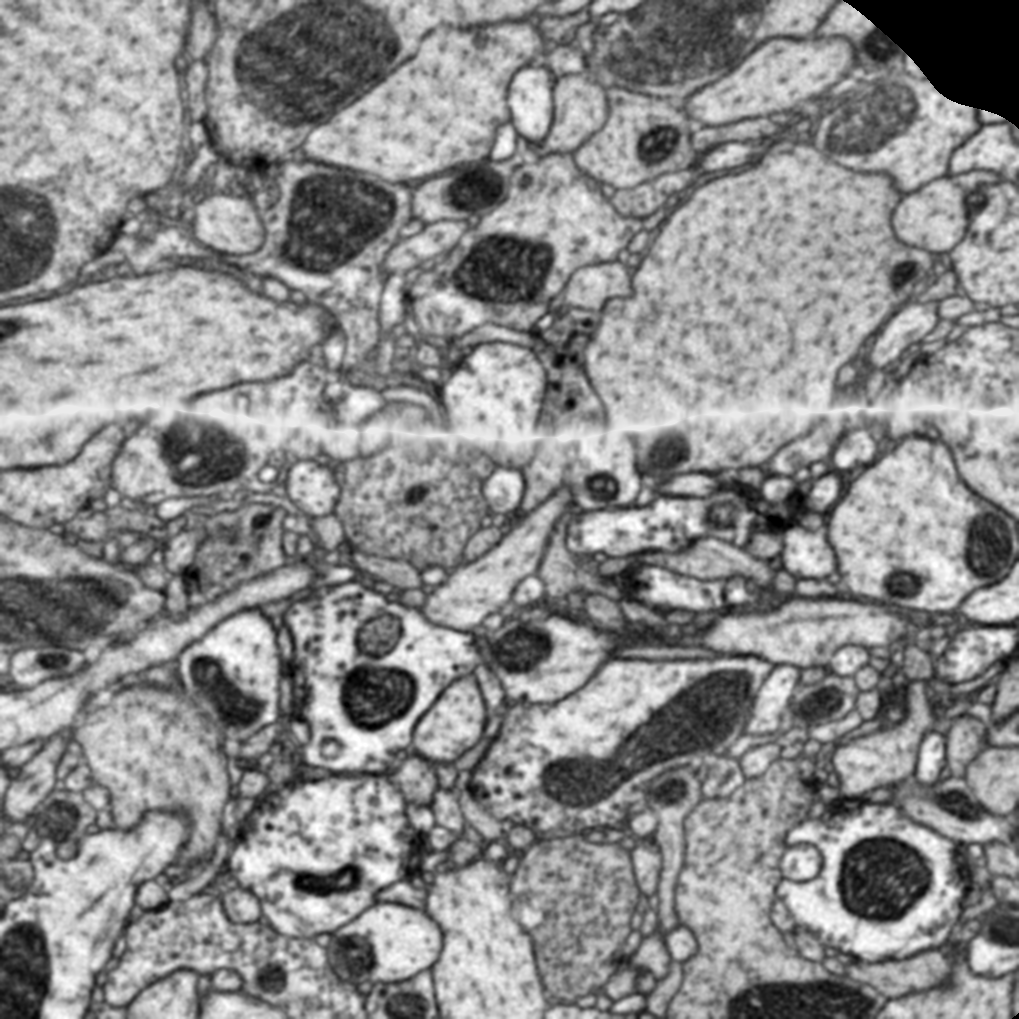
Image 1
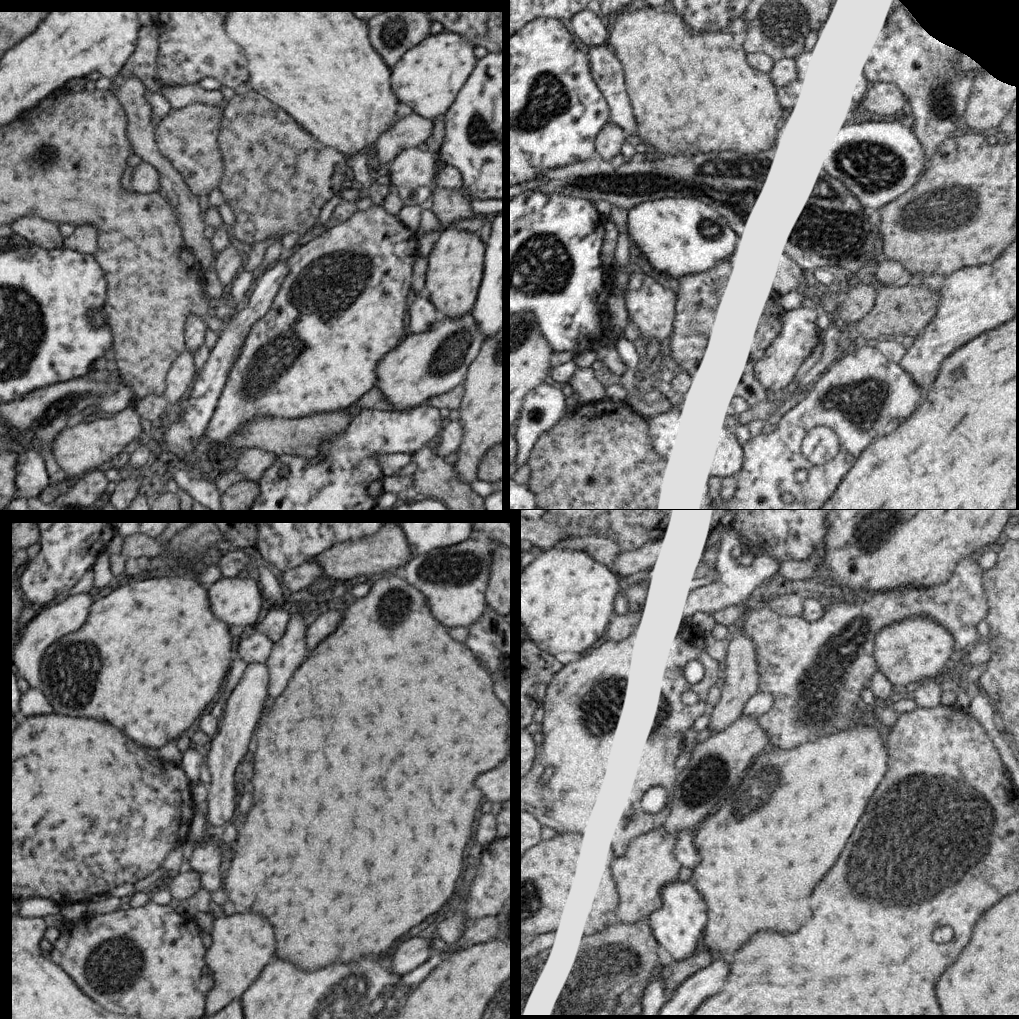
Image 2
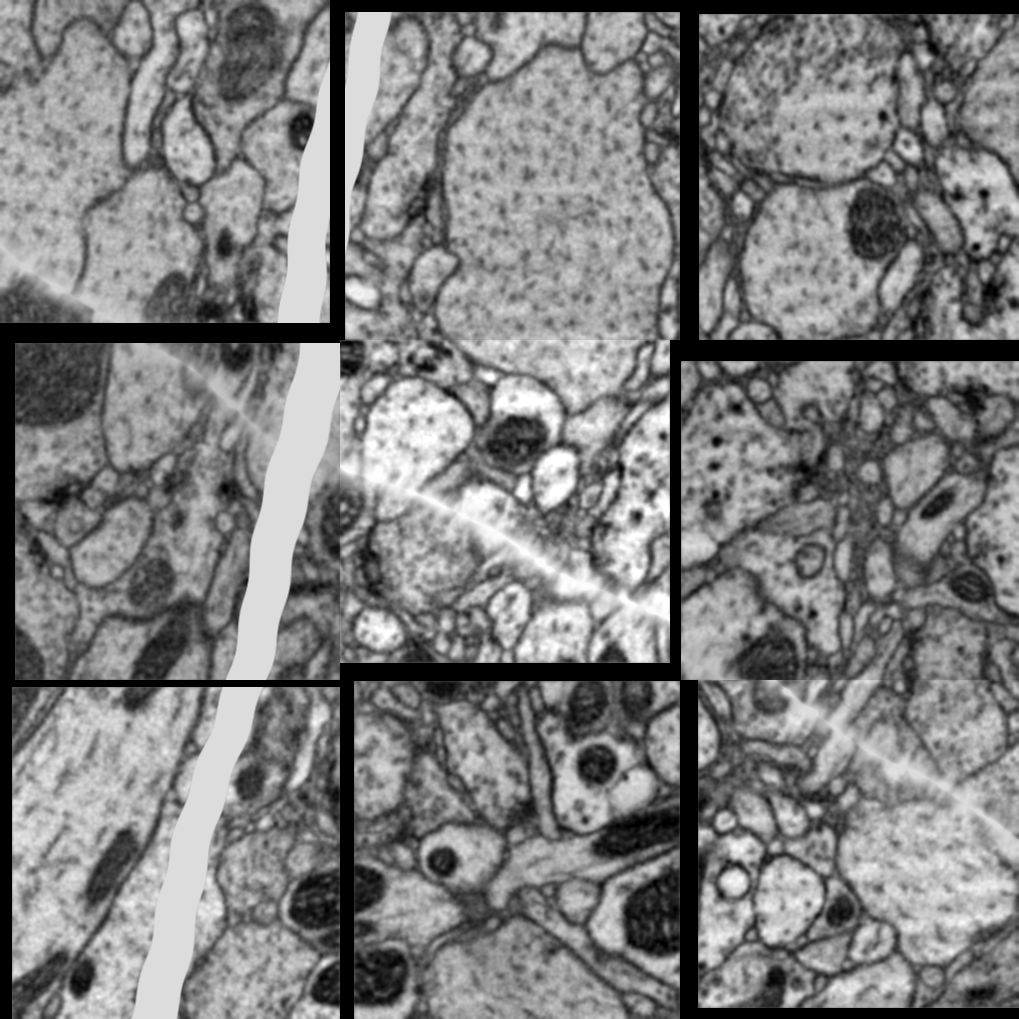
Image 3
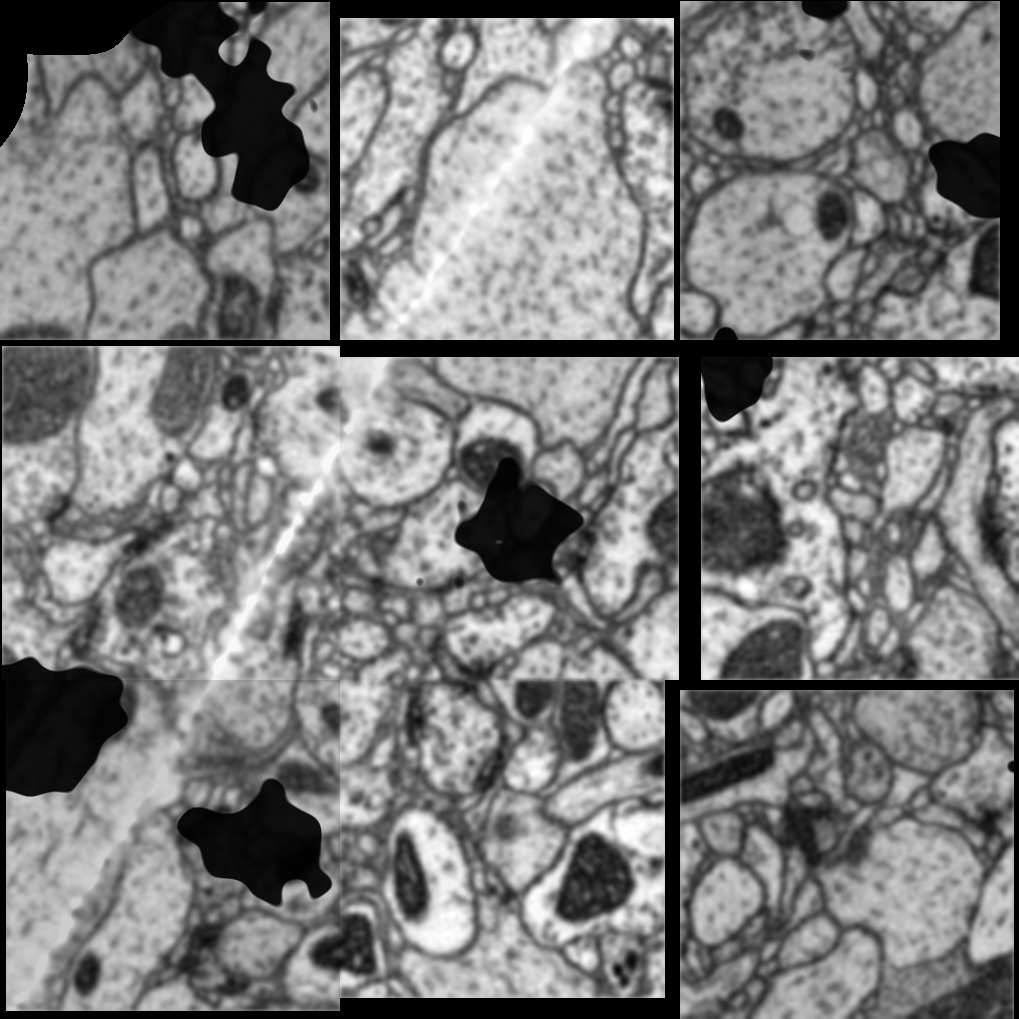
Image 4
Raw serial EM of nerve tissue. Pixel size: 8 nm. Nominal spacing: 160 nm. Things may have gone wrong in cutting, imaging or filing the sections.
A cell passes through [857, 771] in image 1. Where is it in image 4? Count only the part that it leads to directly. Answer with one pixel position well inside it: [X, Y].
[911, 459]

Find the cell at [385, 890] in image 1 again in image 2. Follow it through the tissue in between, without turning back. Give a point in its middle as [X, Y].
[414, 130]

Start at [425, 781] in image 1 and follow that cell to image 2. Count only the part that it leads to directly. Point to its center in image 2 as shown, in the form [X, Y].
[451, 206]

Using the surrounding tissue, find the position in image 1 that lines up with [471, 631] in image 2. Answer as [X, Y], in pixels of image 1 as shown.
[572, 419]

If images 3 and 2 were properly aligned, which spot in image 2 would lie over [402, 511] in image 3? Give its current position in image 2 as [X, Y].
[628, 539]

